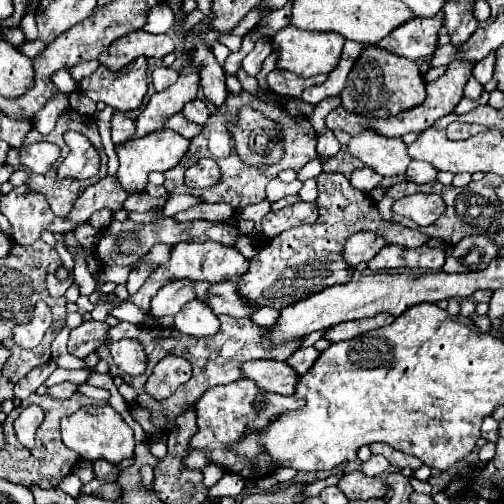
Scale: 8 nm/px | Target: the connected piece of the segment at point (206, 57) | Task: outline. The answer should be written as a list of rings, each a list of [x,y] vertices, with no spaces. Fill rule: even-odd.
[[[203,43],[195,45],[195,61],[199,61],[199,65],[201,65],[201,73],[199,75],[201,75],[201,87],[203,87],[203,93],[205,93],[207,101],[213,103],[219,109],[227,107],[229,91],[225,87],[225,71],[215,61],[213,53],[209,53],[203,47]]]

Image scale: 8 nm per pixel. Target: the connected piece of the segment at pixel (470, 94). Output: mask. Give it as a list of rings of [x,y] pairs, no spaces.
[[[471,77],[471,79],[467,81],[465,89],[463,89],[463,95],[465,95],[467,99],[471,99],[471,101],[477,101],[477,99],[481,97],[481,93],[483,93],[483,85],[477,83],[477,81]]]

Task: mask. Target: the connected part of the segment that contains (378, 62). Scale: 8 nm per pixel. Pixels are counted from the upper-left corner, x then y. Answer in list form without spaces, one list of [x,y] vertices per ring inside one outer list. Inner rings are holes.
[[[365,45],[339,97],[343,109],[361,117],[391,117],[419,105],[425,99],[425,81],[419,73],[417,61],[407,61],[395,53],[385,53],[385,49],[379,49],[377,45]]]

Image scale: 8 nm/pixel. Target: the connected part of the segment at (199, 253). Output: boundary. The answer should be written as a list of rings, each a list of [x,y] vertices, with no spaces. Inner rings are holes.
[[[205,241],[205,243],[183,243],[183,245],[175,245],[171,249],[171,259],[165,263],[165,265],[159,265],[151,275],[149,279],[145,281],[145,285],[129,297],[129,301],[133,301],[135,305],[139,305],[141,309],[149,309],[149,303],[151,303],[151,297],[167,283],[175,281],[175,279],[191,279],[191,281],[209,281],[209,283],[221,283],[225,279],[231,279],[231,277],[241,277],[245,271],[247,271],[247,265],[249,261],[233,247],[227,247],[227,245],[221,245],[221,243],[215,243],[215,241]]]

